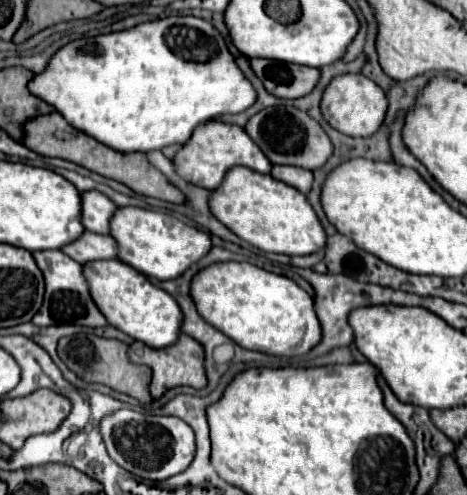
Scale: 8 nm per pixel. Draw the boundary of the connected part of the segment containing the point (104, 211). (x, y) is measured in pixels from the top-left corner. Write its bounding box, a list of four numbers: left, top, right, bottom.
[82,191,116,235]

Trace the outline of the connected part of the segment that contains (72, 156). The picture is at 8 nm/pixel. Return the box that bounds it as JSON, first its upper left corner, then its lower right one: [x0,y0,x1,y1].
[22,113,184,203]

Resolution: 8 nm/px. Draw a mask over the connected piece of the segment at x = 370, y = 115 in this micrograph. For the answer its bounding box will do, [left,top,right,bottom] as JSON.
[320,73,388,137]

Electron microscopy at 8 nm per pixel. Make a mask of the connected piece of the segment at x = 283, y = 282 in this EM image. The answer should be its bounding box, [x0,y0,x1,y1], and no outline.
[190,263,322,355]

